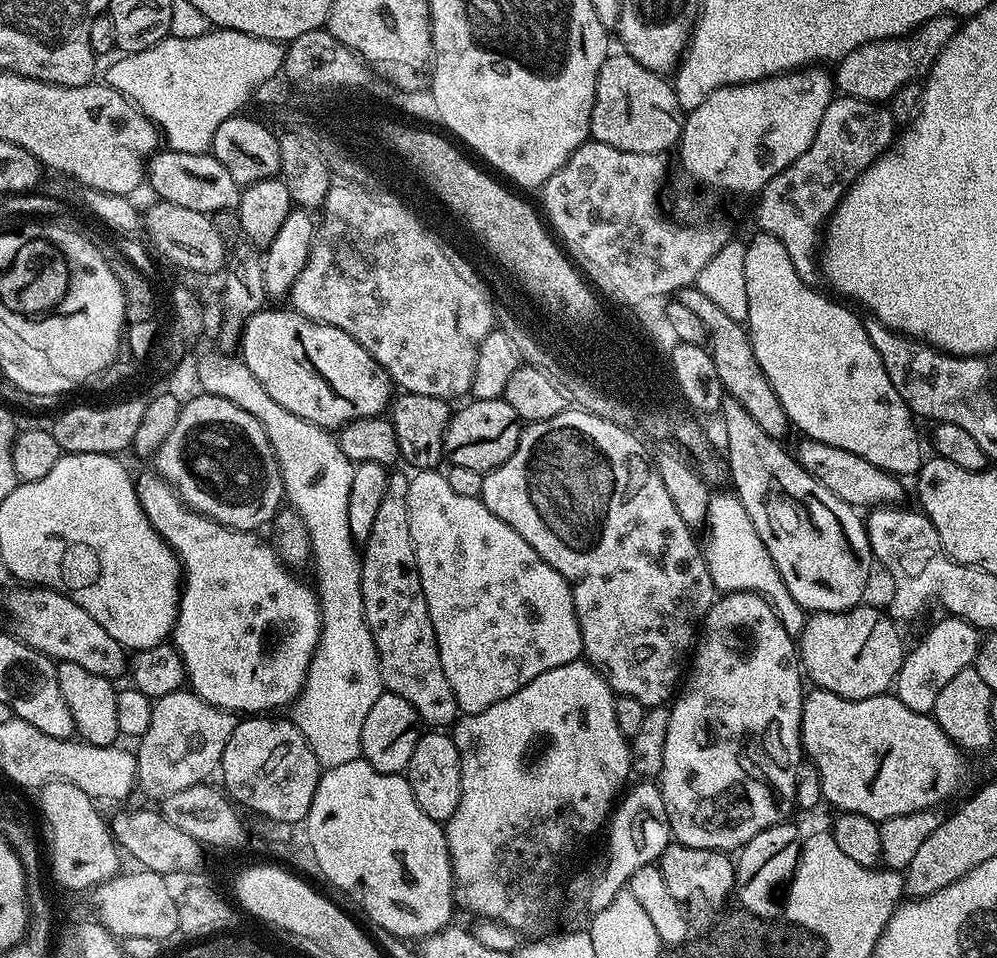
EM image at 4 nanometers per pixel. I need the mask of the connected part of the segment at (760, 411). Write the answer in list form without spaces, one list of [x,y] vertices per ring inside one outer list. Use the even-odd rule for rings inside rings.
[[[694,286],[687,289],[686,302],[702,322],[706,333],[706,347],[712,353],[714,366],[718,368],[718,378],[722,382],[725,393],[731,399],[737,400],[752,415],[754,422],[758,422],[758,426],[766,430],[766,434],[783,441],[784,435],[790,432],[790,421],[786,410],[782,410],[782,402],[778,402],[766,374],[762,374],[754,358],[754,350],[752,343],[748,341],[745,325],[741,321],[730,318],[730,314],[725,314],[715,302],[710,302],[710,298],[706,298],[706,294],[702,294],[702,290]]]

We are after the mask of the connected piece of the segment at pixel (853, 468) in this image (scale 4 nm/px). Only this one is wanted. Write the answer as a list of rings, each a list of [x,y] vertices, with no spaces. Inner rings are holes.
[[[801,439],[801,444],[794,448],[796,461],[809,472],[826,490],[838,494],[842,502],[852,504],[858,510],[871,510],[877,506],[896,506],[901,503],[904,488],[901,477],[884,472],[874,462],[850,454],[850,450],[838,450],[838,446],[823,444],[817,440]]]

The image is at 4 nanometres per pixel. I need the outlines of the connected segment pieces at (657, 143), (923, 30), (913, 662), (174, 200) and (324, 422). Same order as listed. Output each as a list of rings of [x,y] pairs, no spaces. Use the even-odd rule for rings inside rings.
[[[620,50],[618,54],[610,54],[602,62],[602,70],[598,70],[596,93],[594,94],[594,110],[590,114],[591,139],[602,142],[606,146],[614,146],[618,150],[637,152],[638,154],[667,153],[667,148],[675,149],[680,142],[684,129],[685,109],[681,108],[676,89],[668,84],[663,75],[646,70],[635,58]]]
[[[938,15],[928,19],[920,28],[907,36],[896,36],[892,40],[875,40],[860,44],[850,54],[846,54],[835,65],[834,88],[839,95],[858,98],[859,100],[871,100],[873,102],[891,101],[892,95],[896,93],[903,84],[915,84],[923,81],[933,62],[937,60],[938,54],[945,48],[946,42],[957,32],[960,22],[955,16]]]
[[[949,615],[948,620],[940,620],[916,645],[907,649],[902,666],[896,675],[894,694],[902,702],[902,706],[910,706],[915,712],[931,713],[934,702],[938,702],[938,694],[942,694],[942,686],[958,674],[965,666],[971,665],[980,651],[981,633],[972,624]]]
[[[157,151],[148,161],[146,184],[160,195],[157,197],[163,203],[209,214],[227,208],[235,209],[242,191],[241,185],[230,178],[230,170],[226,170],[226,166],[222,166],[222,162],[208,152]]]
[[[265,306],[244,321],[244,331],[240,334],[239,355],[250,374],[262,382],[266,394],[270,394],[278,406],[286,406],[290,414],[298,414],[298,418],[329,430],[339,430],[351,420],[381,415],[394,399],[394,385],[387,370],[357,340],[350,338],[346,330],[315,324],[301,312],[287,311],[283,312],[280,306]]]

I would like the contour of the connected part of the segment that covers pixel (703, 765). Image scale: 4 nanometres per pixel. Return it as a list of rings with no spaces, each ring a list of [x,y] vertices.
[[[729,592],[721,595],[703,618],[702,631],[694,645],[694,655],[691,657],[686,679],[671,705],[670,726],[666,730],[666,754],[658,777],[671,835],[679,843],[691,848],[739,850],[746,842],[750,842],[750,838],[754,838],[754,834],[762,834],[762,830],[775,824],[783,824],[791,817],[788,815],[797,807],[795,779],[798,778],[802,763],[800,727],[802,726],[802,706],[806,695],[804,684],[806,685],[806,680],[802,675],[797,641],[782,626],[776,611],[770,607],[768,601],[756,592]]]

